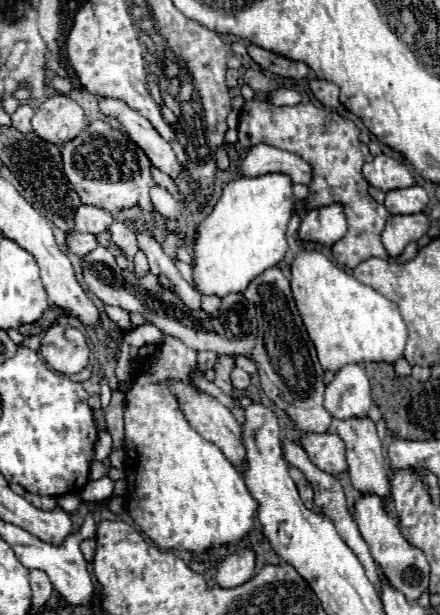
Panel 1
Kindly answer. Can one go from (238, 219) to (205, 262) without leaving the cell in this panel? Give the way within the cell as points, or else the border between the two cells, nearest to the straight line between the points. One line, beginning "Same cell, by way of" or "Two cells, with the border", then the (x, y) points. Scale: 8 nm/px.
Same cell, by way of (221, 242)

